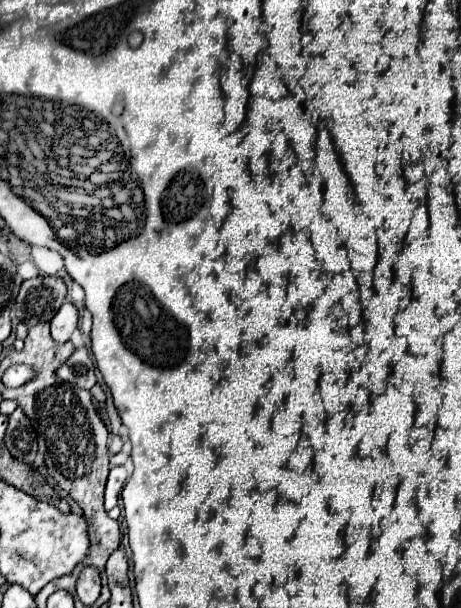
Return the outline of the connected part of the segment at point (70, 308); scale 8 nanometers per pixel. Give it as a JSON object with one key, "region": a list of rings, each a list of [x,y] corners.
{"region":[[[63,302],[59,312],[51,320],[51,336],[55,342],[67,342],[77,328],[77,308],[71,302]]]}

